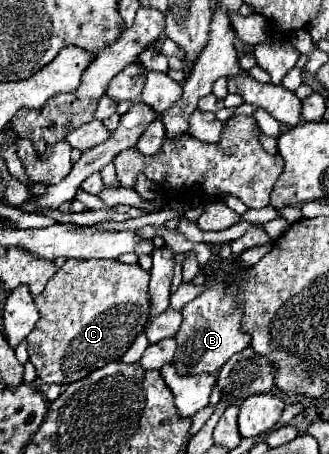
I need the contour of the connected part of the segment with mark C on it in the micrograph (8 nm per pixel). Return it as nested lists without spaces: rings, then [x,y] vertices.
[[[66,260],[56,276],[46,284],[44,292],[36,298],[40,320],[26,336],[30,362],[36,366],[38,378],[48,384],[70,384],[82,380],[108,362],[120,360],[148,322],[148,282],[150,272],[140,264],[122,264],[116,260]]]

